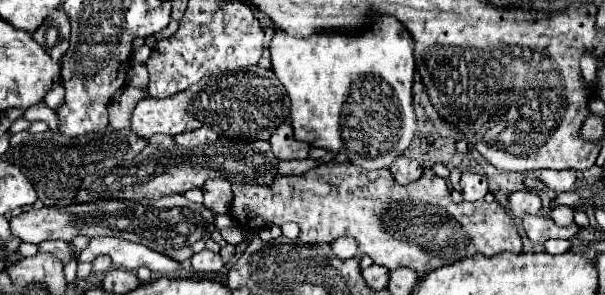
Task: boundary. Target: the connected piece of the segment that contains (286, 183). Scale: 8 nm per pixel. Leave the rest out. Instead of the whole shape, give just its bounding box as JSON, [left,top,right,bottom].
[229,162,521,274]

